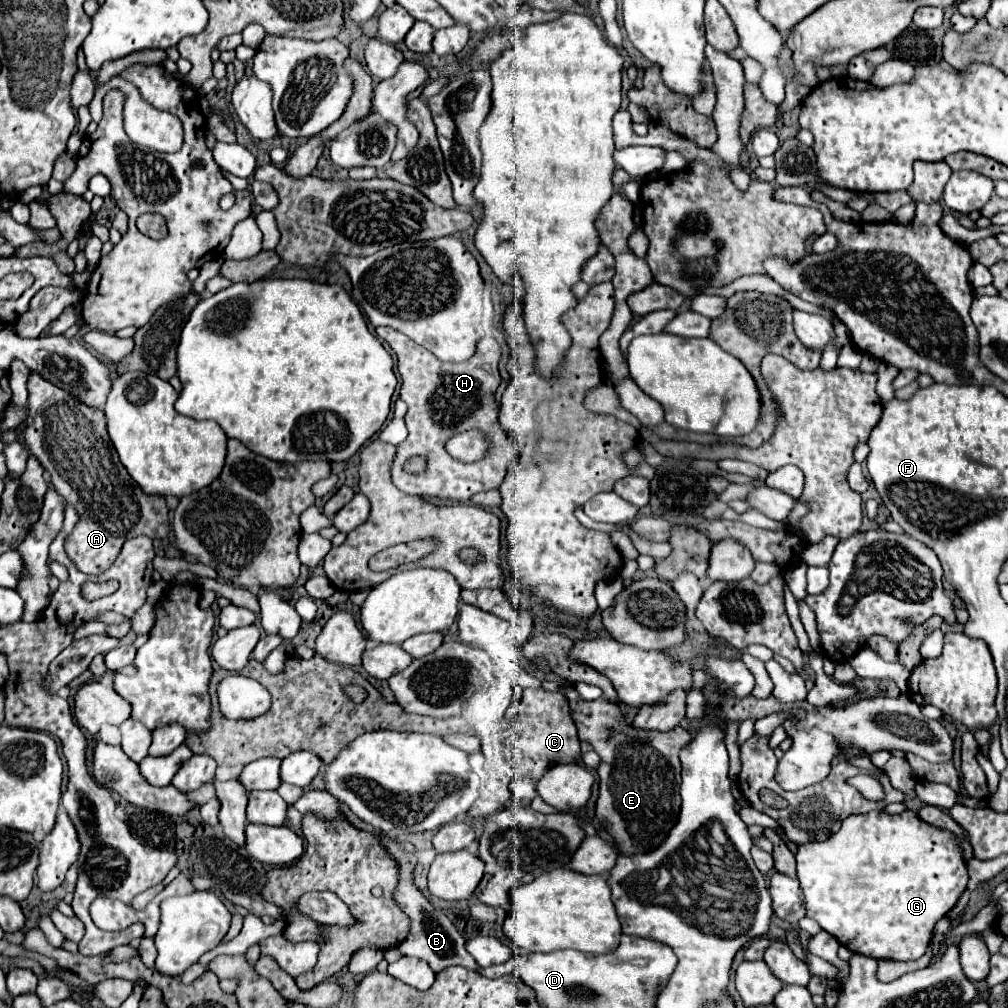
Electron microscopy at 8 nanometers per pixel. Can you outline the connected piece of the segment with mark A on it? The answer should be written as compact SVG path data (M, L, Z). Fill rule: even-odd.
M38 373L28 377L28 393L30 417L24 429L24 443L48 471L52 487L80 515L64 545L74 565L86 575L100 575L114 563L124 541L138 535L150 539L168 537L170 521L164 497L146 495L128 475L108 437L104 411L88 407Z

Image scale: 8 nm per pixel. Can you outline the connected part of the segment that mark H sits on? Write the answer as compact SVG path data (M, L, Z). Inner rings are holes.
M376 327L376 335L390 345L390 349L398 357L398 371L402 377L400 399L408 405L406 427L408 437L398 445L396 457L392 461L392 483L404 491L414 495L440 495L444 499L468 501L472 495L480 491L498 489L502 485L502 477L506 477L506 469L510 461L514 461L514 445L506 437L504 429L498 425L498 409L494 403L494 391L500 383L498 375L498 359L500 347L492 337L484 337L478 341L478 349L466 363L446 363L434 357L430 351L422 349L406 335L398 333L390 327ZM470 429L478 429L486 433L488 453L482 461L464 463L456 461L446 453L446 441L456 433L464 433ZM414 455L428 457L428 469L424 475L410 475L404 471L404 463Z

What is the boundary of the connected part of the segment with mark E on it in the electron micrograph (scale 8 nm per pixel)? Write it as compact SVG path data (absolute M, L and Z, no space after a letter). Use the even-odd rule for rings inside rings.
M572 685L562 687L560 693L570 705L579 741L587 741L600 755L600 795L596 801L596 817L606 821L606 831L622 855L656 849L678 821L682 803L678 753L692 741L692 735L680 725L666 733L636 729L626 723L620 705L606 697L586 701Z

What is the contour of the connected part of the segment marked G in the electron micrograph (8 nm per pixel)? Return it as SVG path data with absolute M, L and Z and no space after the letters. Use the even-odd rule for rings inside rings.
M884 811L850 815L830 839L800 845L796 861L806 917L814 919L850 951L874 959L912 961L922 957L934 925L956 905L968 885L966 861L954 835L924 823L914 811L900 815L888 815Z

